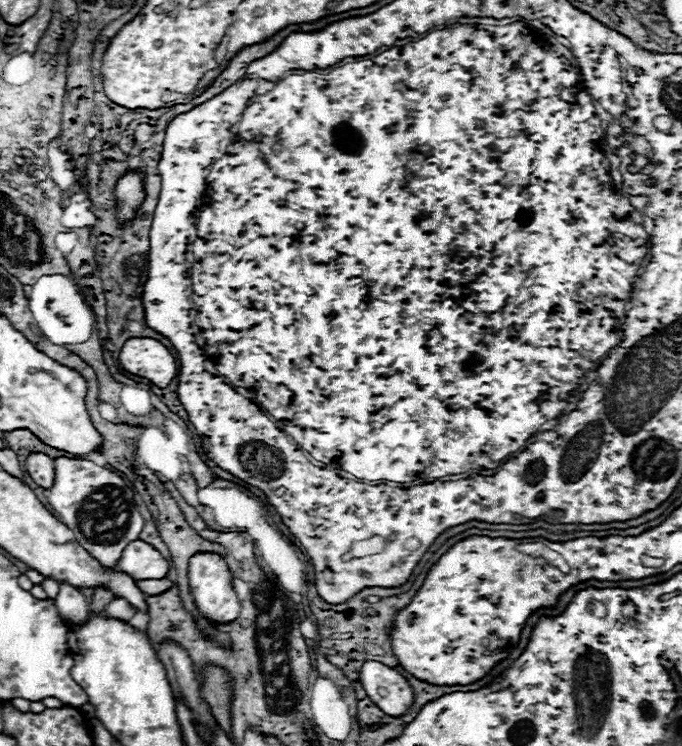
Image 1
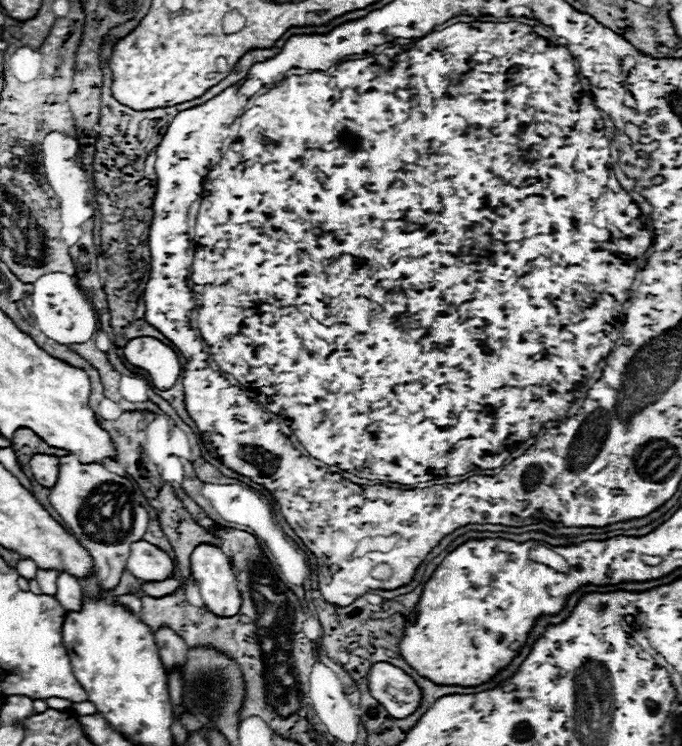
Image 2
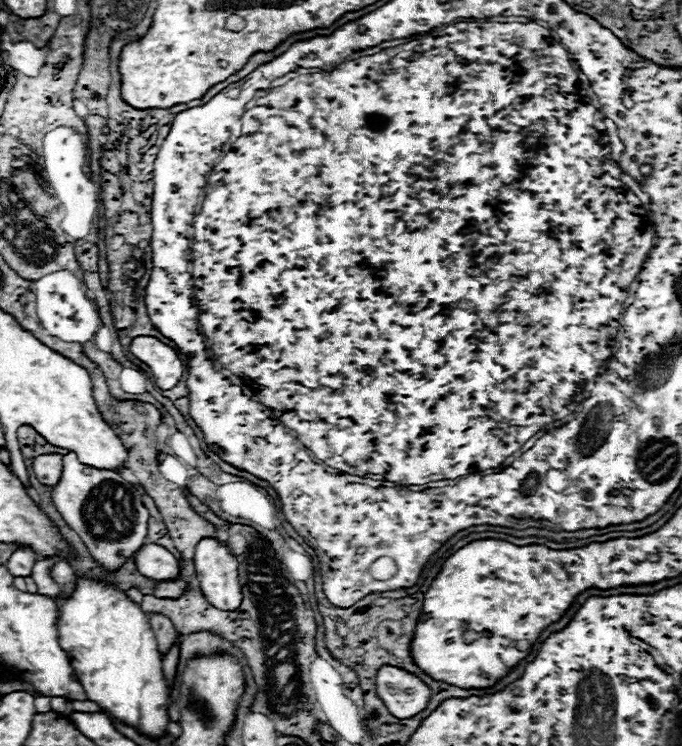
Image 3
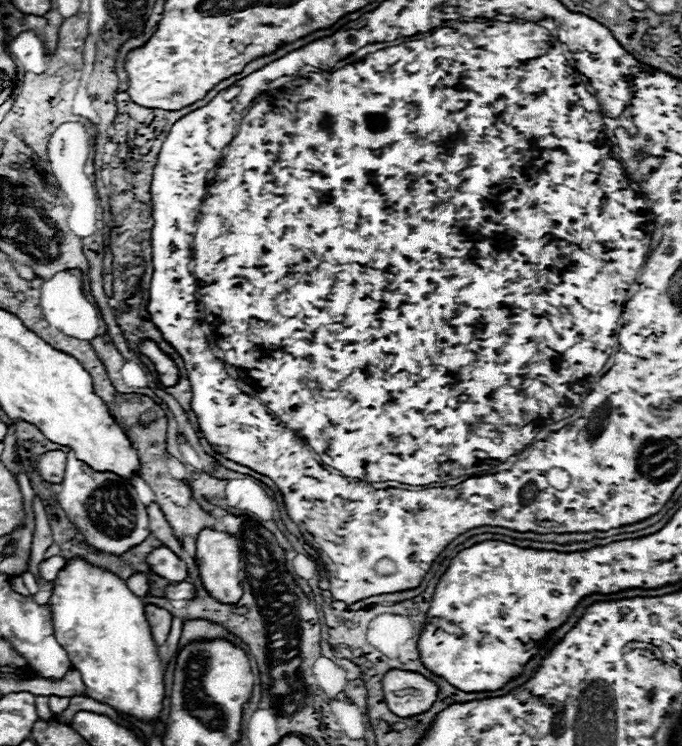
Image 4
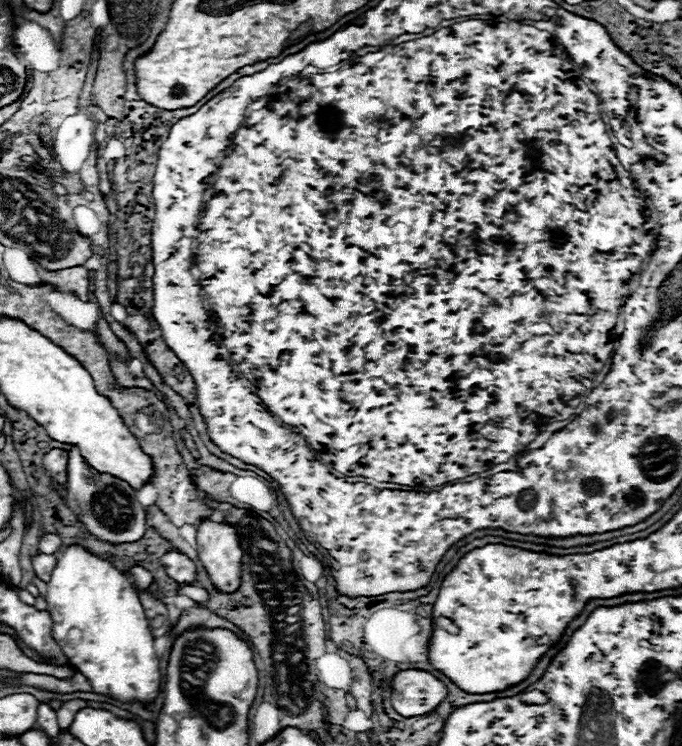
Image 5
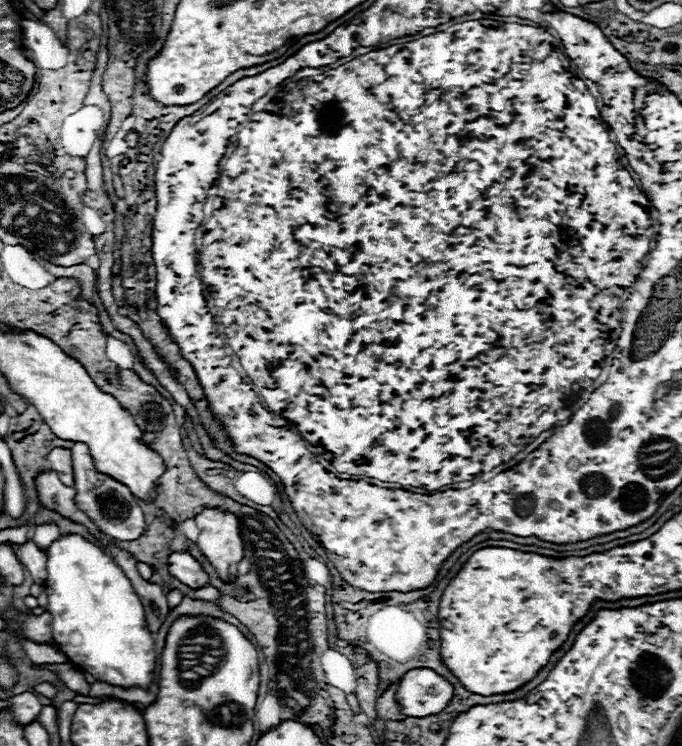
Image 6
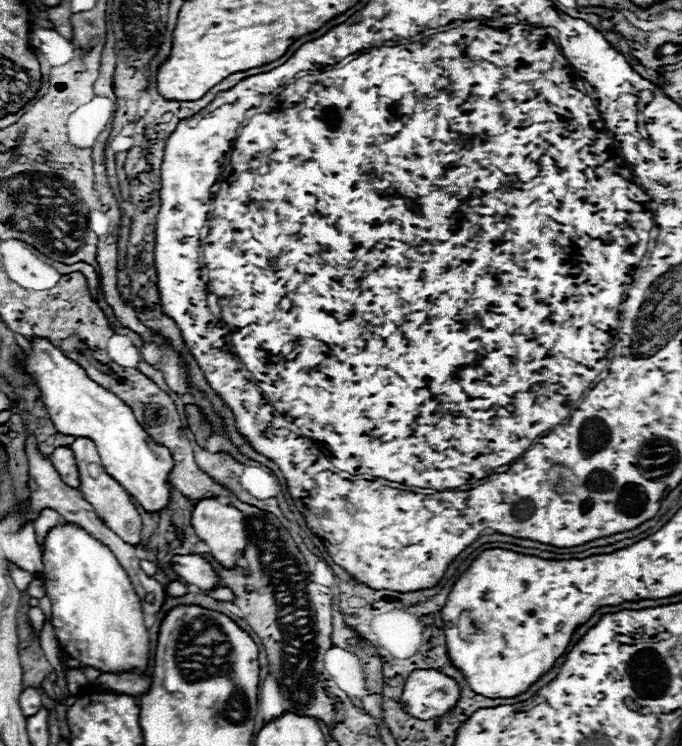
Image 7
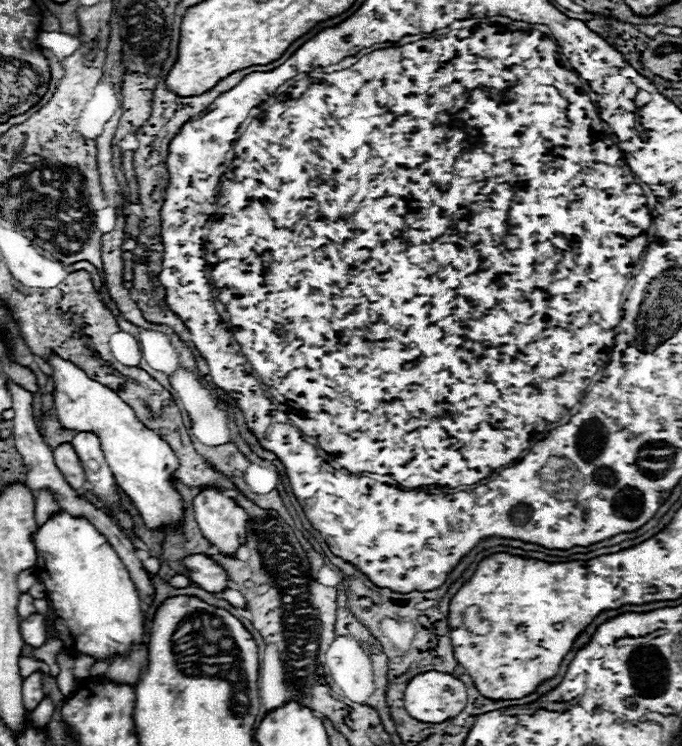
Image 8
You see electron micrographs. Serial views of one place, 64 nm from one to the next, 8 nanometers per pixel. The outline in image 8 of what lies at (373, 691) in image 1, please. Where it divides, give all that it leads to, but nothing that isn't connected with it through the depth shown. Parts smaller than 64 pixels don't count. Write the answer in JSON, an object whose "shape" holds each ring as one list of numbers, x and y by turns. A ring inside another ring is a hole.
{"shape":[[424,672,414,676,404,692,406,712,420,722,440,724,444,720,456,718,464,706,464,682,442,672]]}

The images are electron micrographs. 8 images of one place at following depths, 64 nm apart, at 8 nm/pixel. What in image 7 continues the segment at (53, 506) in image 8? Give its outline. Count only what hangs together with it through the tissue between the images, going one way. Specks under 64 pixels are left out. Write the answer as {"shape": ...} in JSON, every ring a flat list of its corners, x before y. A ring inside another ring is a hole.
{"shape":[[44,508,44,510,40,512,40,516,36,518,36,522,34,522,38,542,42,542,44,536,46,536,46,532,48,532,48,528,56,526,60,520,62,520,62,516,60,516,56,510,52,510,52,508]]}

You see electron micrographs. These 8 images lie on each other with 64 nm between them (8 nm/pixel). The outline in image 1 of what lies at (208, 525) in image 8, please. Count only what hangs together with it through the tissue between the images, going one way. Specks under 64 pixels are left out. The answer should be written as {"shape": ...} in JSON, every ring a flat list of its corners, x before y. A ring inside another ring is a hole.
{"shape":[[198,552,190,558,190,566,188,566,188,580,190,580,190,590,194,600,198,602,202,616,214,620,214,622,232,622,236,620,236,616,240,614,240,600,234,592,234,584,232,584,232,574,228,570,226,560,216,554,216,552]]}

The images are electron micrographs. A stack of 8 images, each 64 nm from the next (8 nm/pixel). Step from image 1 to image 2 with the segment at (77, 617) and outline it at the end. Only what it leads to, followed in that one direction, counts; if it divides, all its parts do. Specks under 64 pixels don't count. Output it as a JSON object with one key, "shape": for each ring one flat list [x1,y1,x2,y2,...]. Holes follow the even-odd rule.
{"shape":[[60,572,56,584,58,584,56,600,60,600,62,608,66,612,68,610,80,610,80,606,82,606,82,588,80,588,80,582,72,574]]}

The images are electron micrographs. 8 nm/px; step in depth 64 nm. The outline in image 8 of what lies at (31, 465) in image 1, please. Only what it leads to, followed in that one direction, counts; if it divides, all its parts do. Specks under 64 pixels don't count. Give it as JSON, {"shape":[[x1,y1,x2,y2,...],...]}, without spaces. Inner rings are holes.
{"shape":[[70,442,60,444,60,446,54,450,54,460,56,460,56,466,60,468,60,472,64,474,66,482,68,482,72,488,82,488,82,486,84,486,84,468,82,468,80,458,78,458,78,454,74,452,74,448,72,448]]}

